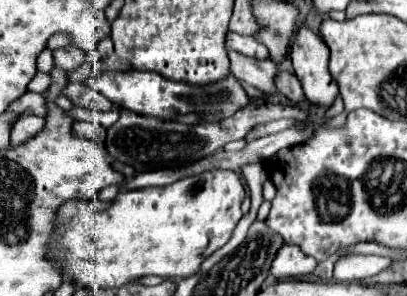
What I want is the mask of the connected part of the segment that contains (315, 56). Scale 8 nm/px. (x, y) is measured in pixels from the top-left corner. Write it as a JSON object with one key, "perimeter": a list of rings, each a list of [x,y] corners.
{"perimeter":[[[300,25],[292,41],[292,65],[302,81],[308,101],[316,107],[332,107],[340,95],[336,79],[328,71],[328,47],[306,25]]]}

